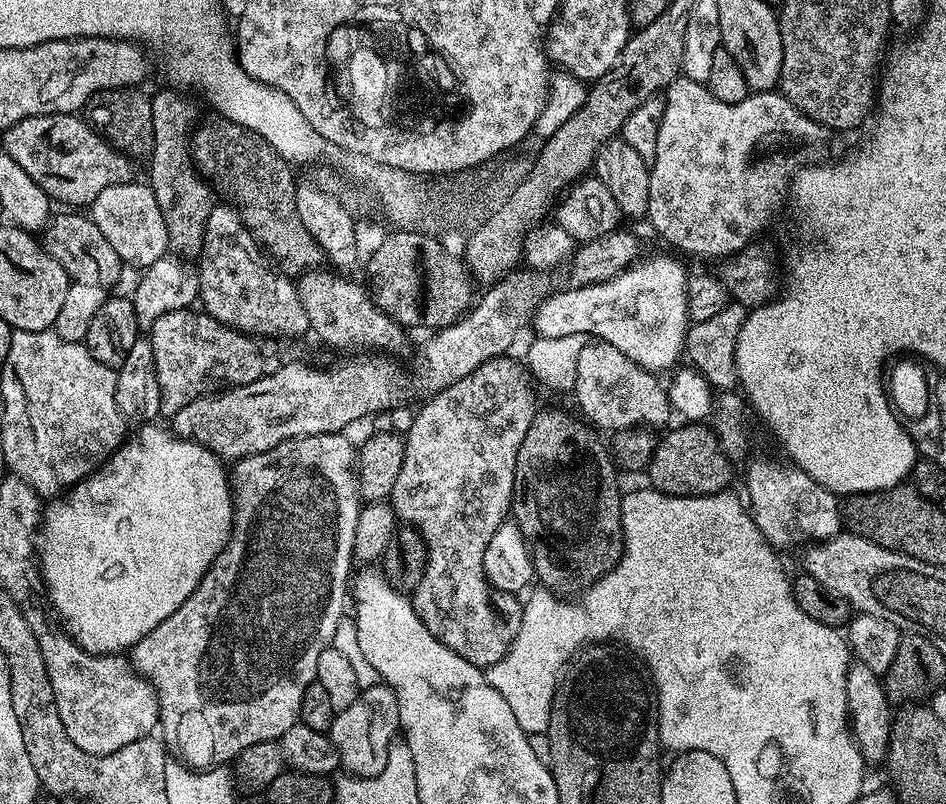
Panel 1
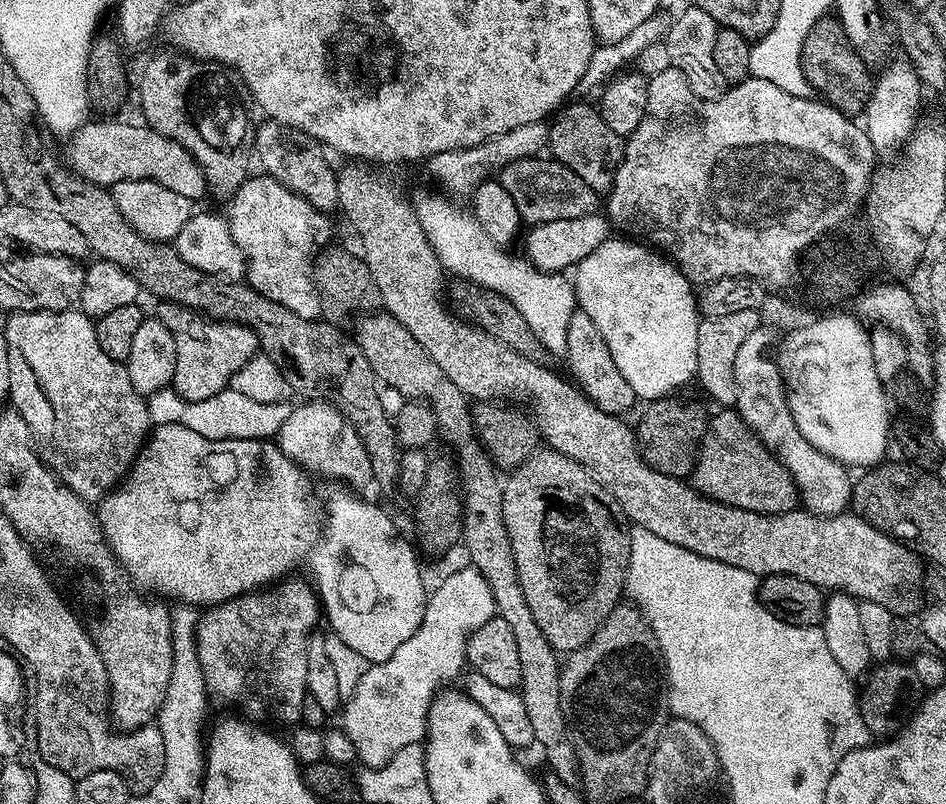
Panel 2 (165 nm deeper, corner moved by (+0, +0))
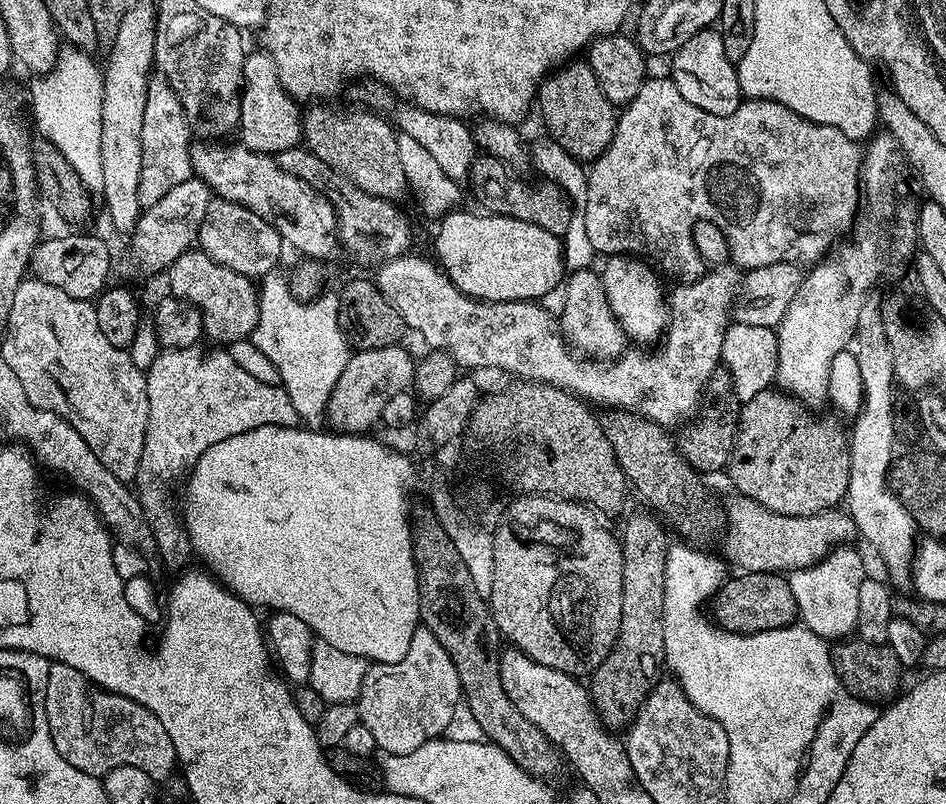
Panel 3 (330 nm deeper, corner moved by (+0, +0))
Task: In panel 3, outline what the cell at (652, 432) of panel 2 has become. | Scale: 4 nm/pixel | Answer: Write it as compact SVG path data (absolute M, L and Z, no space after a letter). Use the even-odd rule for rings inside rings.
M723 366L717 367L700 394L694 419L679 429L681 432L680 438L678 436L678 449L693 470L707 474L707 472L723 473L727 469L736 437L736 428L740 425L741 403L734 394L734 384L728 371Z

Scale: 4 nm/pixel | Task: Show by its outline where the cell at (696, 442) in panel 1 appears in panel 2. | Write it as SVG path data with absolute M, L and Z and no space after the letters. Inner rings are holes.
M720 410L717 413L716 417L713 415L709 419L708 427L704 430L700 455L696 457L696 464L692 467L692 487L703 496L709 496L710 499L722 502L726 506L750 510L763 516L777 516L783 512L793 511L798 504L798 493L794 478L786 470L786 466L782 466L775 452L756 437L754 430L746 426L746 422L735 410Z

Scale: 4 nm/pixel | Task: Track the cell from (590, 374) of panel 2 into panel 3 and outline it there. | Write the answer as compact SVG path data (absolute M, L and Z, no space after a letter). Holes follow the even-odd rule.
M591 267L580 269L563 281L562 288L565 292L558 308L558 327L564 339L577 353L593 360L619 357L626 346L626 335L607 301L601 273Z

